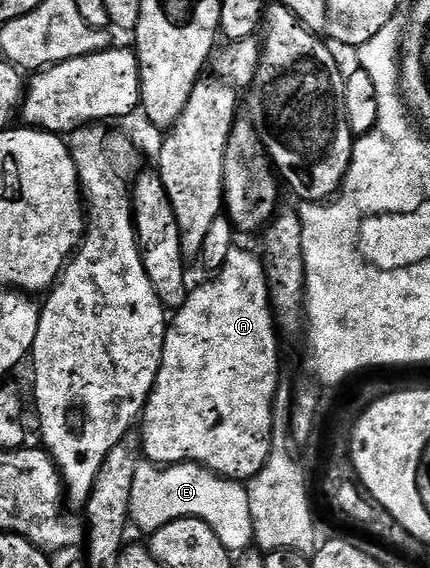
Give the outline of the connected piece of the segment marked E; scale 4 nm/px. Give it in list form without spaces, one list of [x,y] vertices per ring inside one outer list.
[[[191,461],[165,468],[154,464],[139,465],[134,473],[130,509],[135,515],[151,518],[155,527],[175,522],[177,518],[203,518],[231,552],[246,550],[254,542],[247,487],[241,481],[215,476]]]

